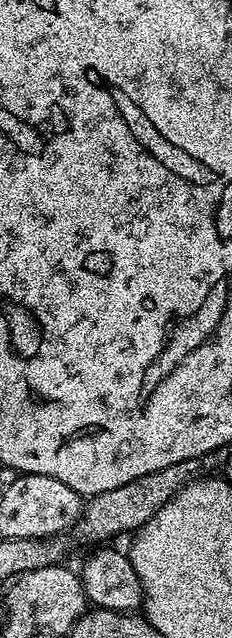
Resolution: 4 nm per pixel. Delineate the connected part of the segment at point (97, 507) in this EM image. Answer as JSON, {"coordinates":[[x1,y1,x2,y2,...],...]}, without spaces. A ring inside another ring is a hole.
{"coordinates":[[200,460,178,462,174,466,166,466,166,470,154,470,154,474,142,474,142,478,134,478,134,482,126,482,126,486,117,486,115,490,106,490,102,494,91,497,83,512,72,525,70,536,80,544,102,544,122,532,127,534,137,531,146,521,154,518,168,499,178,490,182,490,201,475]]}

